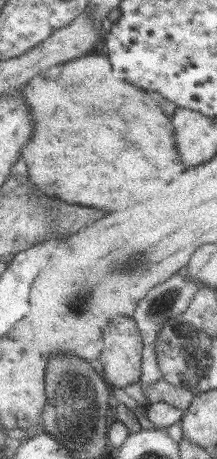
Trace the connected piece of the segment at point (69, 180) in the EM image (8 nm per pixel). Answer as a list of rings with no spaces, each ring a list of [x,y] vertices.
[[[88,54],[46,70],[28,84],[26,100],[40,112],[40,124],[36,124],[36,136],[32,136],[32,144],[24,148],[22,156],[28,162],[30,178],[36,180],[44,192],[68,200],[70,204],[94,206],[106,214],[128,212],[128,208],[136,208],[136,204],[156,200],[156,196],[160,196],[160,186],[166,180],[172,180],[172,176],[180,176],[183,167],[174,148],[171,117],[161,111],[157,102],[148,98],[146,91],[114,80],[110,66],[106,57]]]

